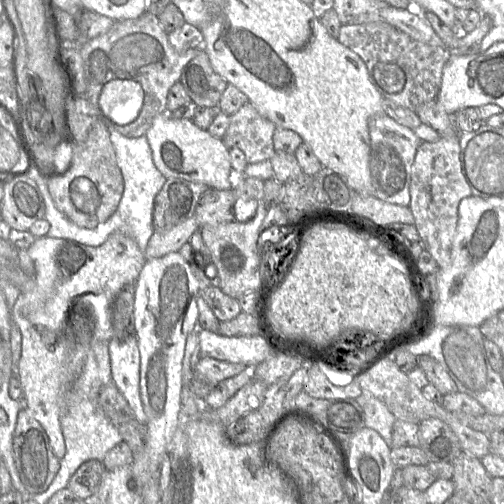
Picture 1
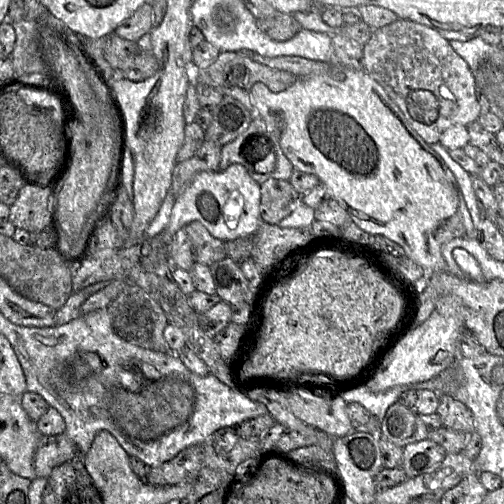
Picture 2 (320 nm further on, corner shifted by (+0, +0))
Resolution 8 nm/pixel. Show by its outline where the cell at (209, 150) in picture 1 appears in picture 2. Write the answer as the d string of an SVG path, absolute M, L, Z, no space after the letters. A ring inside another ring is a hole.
M232 164L225 170L202 171L194 177L189 187L175 198L165 230L175 234L187 224L198 221L213 237L222 241L252 237L262 223L260 201L260 184L243 165Z

